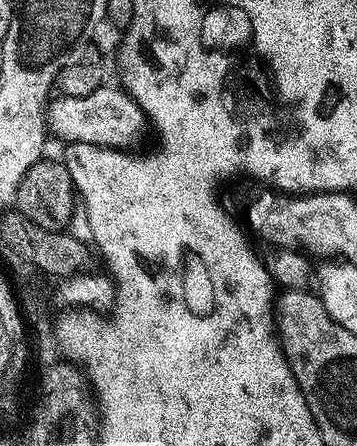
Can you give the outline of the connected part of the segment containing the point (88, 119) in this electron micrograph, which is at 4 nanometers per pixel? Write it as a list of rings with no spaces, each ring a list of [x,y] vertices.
[[[105,86],[85,96],[57,95],[46,109],[46,124],[64,142],[92,143],[99,148],[128,150],[140,140],[146,126],[144,111],[123,87]]]

